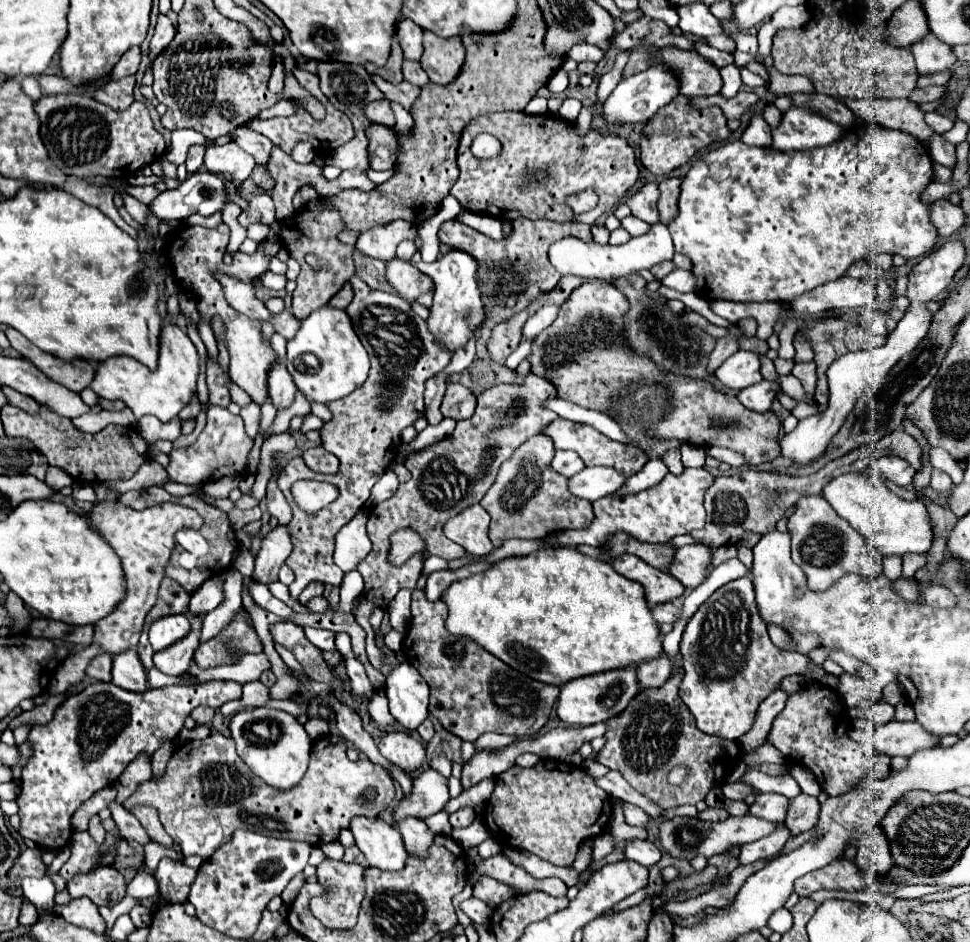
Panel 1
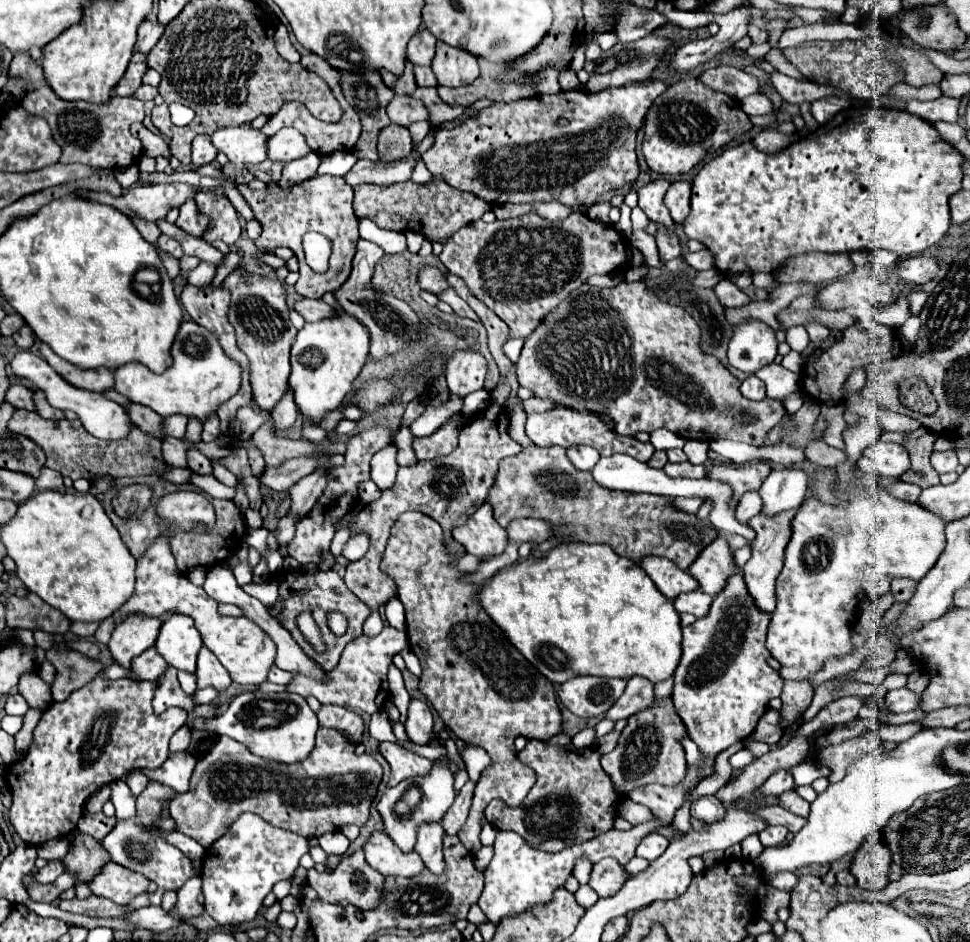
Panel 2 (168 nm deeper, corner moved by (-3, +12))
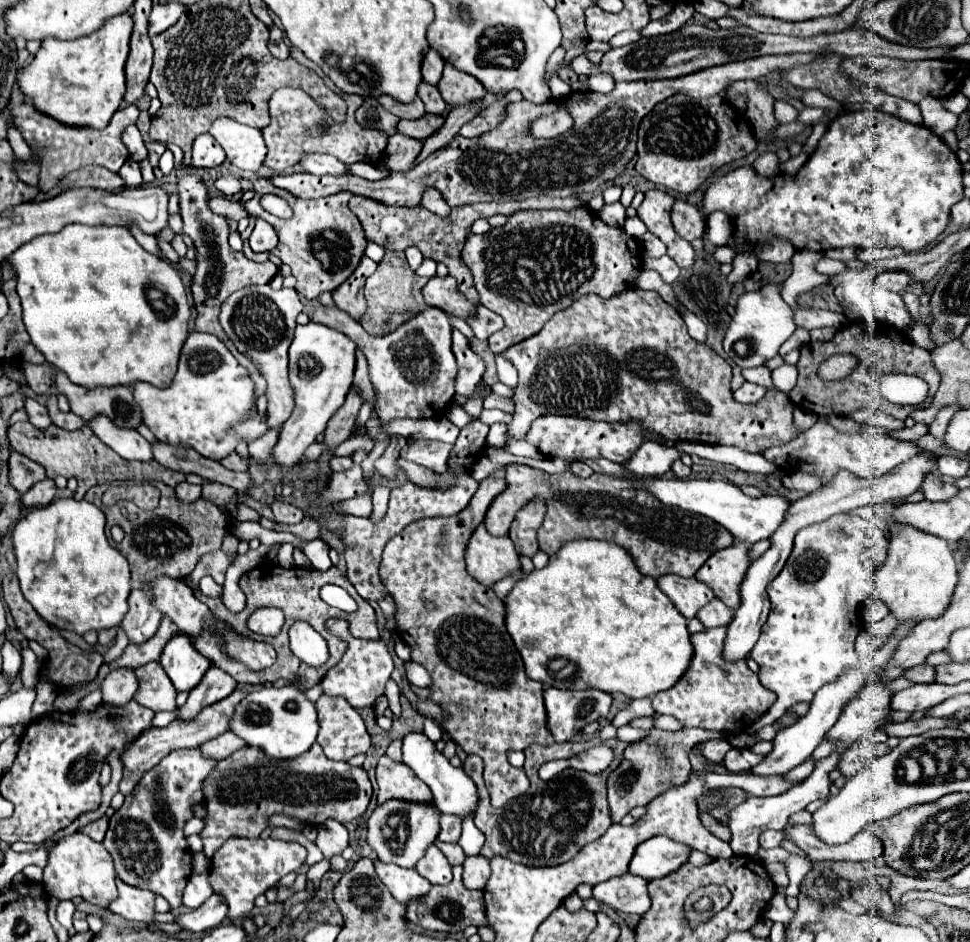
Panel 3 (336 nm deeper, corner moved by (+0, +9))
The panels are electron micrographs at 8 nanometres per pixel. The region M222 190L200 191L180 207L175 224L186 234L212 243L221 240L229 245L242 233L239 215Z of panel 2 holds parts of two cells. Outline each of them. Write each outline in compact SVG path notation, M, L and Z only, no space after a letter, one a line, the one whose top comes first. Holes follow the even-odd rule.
M198 190L194 200L197 209L210 218L210 226L205 231L203 240L210 244L215 240L221 240L229 245L235 244L242 233L242 227L235 207L223 191Z
M194 197L188 198L180 207L180 213L175 224L186 234L203 239L205 231L209 229L210 218L197 209Z

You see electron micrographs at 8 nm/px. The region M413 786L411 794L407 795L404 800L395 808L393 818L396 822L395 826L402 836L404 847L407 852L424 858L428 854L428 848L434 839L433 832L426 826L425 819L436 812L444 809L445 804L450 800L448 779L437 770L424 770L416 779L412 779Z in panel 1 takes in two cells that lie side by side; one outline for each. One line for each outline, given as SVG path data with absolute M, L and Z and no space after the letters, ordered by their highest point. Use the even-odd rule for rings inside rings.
M424 770L412 781L411 794L407 795L393 812L396 823L406 817L427 819L443 810L450 800L448 779L437 770Z
M406 817L395 824L407 852L418 855L420 858L424 858L428 854L428 848L435 837L424 820Z

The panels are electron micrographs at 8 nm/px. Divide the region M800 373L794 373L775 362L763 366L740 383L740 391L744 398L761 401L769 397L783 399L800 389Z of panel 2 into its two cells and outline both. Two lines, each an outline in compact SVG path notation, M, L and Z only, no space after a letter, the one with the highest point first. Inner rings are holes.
M775 362L763 366L754 373L766 386L766 397L783 399L800 389L800 373L794 373Z
M749 375L746 380L740 383L740 391L744 398L753 401L761 401L766 398L766 386L760 378Z

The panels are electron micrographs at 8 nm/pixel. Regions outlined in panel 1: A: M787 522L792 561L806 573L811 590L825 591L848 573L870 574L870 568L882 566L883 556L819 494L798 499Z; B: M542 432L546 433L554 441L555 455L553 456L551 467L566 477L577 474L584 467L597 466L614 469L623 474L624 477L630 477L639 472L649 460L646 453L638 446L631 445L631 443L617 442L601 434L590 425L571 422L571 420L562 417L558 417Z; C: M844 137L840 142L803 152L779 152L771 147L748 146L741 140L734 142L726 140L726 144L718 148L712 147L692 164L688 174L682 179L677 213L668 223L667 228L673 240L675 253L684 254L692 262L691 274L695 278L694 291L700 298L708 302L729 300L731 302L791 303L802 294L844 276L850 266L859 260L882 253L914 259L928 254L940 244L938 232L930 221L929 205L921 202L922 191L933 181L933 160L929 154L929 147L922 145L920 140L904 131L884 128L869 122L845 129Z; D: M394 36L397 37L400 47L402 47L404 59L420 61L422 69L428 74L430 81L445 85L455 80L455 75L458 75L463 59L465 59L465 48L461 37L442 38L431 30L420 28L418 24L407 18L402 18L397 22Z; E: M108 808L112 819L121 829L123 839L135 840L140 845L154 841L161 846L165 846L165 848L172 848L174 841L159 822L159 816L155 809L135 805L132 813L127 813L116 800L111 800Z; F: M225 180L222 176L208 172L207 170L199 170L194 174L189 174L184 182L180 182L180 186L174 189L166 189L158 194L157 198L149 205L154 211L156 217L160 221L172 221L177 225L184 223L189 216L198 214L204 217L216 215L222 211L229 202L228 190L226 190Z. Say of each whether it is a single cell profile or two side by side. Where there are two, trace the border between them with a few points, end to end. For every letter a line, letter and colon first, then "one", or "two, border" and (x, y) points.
A: one
B: two, border (555, 450), (572, 450), (578, 455), (585, 466)
C: one
D: two, border (423, 29), (422, 50), (419, 60)
E: two, border (130, 813), (138, 820), (151, 840)
F: one

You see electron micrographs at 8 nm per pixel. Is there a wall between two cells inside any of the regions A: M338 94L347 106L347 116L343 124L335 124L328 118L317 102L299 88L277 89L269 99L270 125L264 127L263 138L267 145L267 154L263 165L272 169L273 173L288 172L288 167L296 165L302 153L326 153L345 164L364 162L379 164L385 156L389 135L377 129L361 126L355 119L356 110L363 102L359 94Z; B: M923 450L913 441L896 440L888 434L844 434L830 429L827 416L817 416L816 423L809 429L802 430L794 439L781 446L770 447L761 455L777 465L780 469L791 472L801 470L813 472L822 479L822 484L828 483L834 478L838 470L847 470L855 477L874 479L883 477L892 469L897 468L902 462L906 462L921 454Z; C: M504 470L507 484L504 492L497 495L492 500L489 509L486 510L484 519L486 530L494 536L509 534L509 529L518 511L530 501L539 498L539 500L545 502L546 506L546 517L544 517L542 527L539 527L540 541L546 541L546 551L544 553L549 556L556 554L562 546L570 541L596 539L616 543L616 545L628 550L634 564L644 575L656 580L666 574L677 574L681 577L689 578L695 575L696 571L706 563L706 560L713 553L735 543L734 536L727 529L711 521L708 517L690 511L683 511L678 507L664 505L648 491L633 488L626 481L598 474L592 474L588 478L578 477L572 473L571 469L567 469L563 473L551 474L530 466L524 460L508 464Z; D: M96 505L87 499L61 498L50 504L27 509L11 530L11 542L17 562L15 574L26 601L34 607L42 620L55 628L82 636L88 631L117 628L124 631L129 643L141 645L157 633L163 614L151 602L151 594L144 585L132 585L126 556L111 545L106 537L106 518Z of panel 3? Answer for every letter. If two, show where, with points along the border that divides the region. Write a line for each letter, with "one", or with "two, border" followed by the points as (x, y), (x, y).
A: one
B: one
C: one
D: two, border (134, 585), (126, 600), (128, 605), (127, 611), (119, 625)

